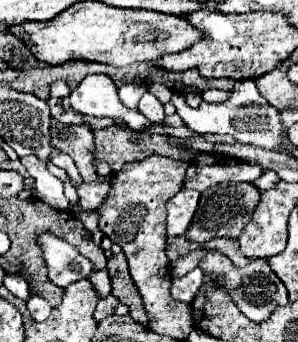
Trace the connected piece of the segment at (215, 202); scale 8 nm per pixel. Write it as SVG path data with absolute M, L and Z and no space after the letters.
M220 183L206 189L200 197L200 207L196 211L196 219L192 221L190 231L186 233L188 241L204 243L214 237L238 237L242 229L248 225L256 205L260 201L260 191L252 183Z

